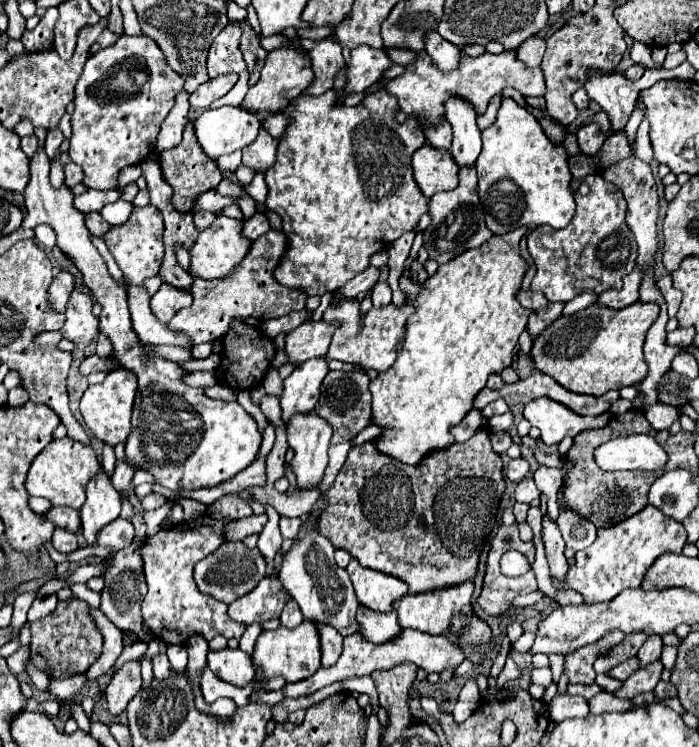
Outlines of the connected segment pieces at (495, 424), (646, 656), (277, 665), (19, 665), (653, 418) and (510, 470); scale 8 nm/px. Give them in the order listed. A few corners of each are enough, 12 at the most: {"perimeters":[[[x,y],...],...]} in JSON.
{"perimeters":[[[507,411],[489,419],[489,431],[507,431],[513,415]],[[653,635],[639,649],[639,667],[659,659],[663,643]],[[317,625],[257,639],[253,665],[289,683],[321,667]],[[25,645],[7,659],[7,665],[18,676],[25,671],[30,648]],[[655,403],[645,417],[657,431],[671,427],[677,411]],[[523,457],[511,459],[505,477],[519,483],[529,473]]]}

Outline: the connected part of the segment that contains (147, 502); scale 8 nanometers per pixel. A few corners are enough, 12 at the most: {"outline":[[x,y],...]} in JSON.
{"outline":[[149,493],[141,499],[145,511],[157,509],[165,503],[159,493]]}

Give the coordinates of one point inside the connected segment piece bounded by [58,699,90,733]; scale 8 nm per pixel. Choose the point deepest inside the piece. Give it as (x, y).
(83, 721)

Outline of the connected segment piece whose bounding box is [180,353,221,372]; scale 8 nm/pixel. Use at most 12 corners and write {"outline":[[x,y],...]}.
{"outline":[[212,353],[205,359],[183,362],[188,372],[214,371],[221,355]]}

